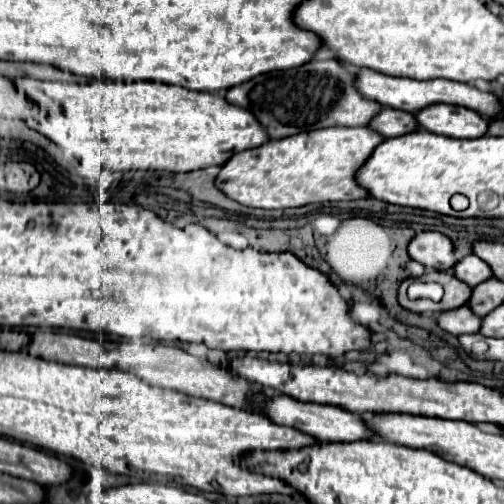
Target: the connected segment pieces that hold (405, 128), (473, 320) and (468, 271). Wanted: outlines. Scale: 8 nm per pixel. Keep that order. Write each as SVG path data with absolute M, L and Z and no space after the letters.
M384 108L372 122L370 122L372 130L378 130L382 136L386 138L396 138L396 136L404 136L410 132L418 130L418 122L416 116L404 110L394 110L394 108Z
M468 306L458 310L450 310L446 314L438 314L438 324L446 332L460 336L460 334L476 334L482 326L482 318L476 316Z
M470 254L470 256L462 258L454 266L454 274L456 274L456 278L462 278L462 282L466 282L472 288L490 280L490 278L494 278L492 268L484 260L480 260L476 254Z

